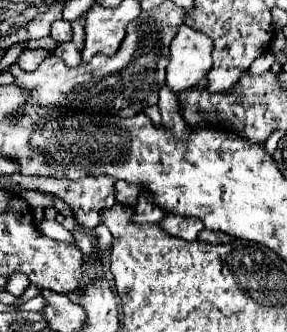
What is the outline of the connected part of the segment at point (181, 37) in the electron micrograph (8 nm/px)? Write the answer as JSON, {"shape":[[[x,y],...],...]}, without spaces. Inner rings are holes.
{"shape":[[[182,25],[170,43],[170,63],[166,69],[166,83],[174,93],[192,89],[210,71],[210,39]]]}

